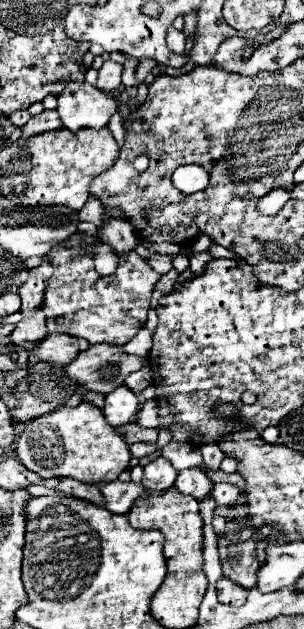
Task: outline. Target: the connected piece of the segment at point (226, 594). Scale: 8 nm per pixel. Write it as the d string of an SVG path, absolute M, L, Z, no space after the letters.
M226 578L218 580L216 590L218 590L218 602L228 604L228 606L242 606L246 602L246 596L248 596L246 588L242 588L236 582L226 580Z

